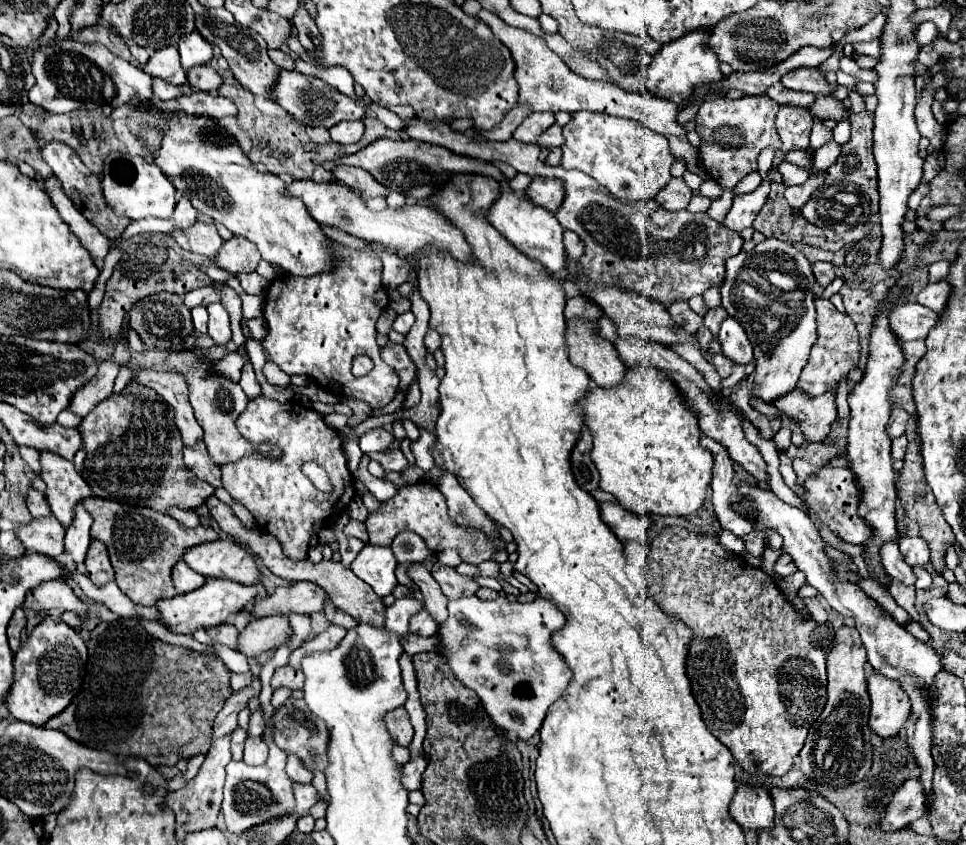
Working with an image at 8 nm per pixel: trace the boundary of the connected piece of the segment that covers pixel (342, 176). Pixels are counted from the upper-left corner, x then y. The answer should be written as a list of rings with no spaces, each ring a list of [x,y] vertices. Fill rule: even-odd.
[[[337,166],[331,170],[333,176],[341,182],[345,182],[347,186],[363,192],[365,196],[387,196],[387,188],[383,188],[369,172],[365,172],[363,168],[355,168],[355,166]]]

